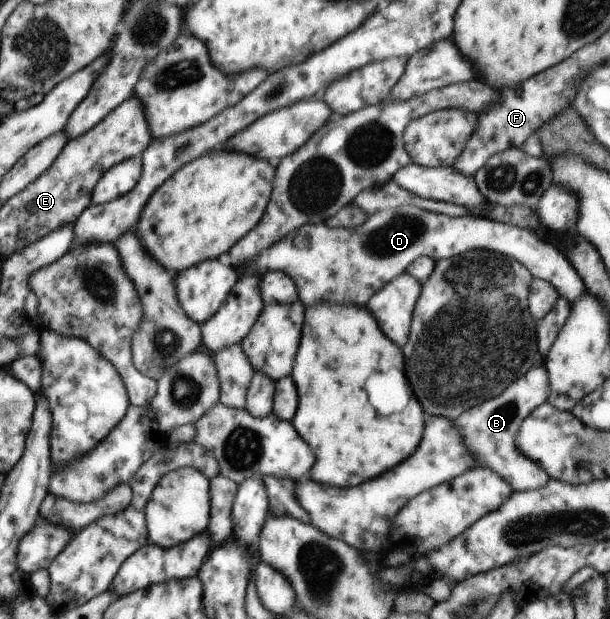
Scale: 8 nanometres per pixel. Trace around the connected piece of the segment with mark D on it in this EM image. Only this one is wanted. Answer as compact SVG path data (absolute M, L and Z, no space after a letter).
M414 205L376 211L357 227L331 229L325 227L324 223L302 225L297 231L289 232L285 239L264 249L245 267L241 266L235 271L238 279L243 273L262 276L279 270L289 274L305 305L317 301L365 305L384 285L405 274L407 266L417 258L427 256L441 261L473 249L491 250L514 257L534 278L551 283L561 298L566 298L571 305L585 291L581 277L571 263L567 263L566 255L532 231L481 216L451 217Z

